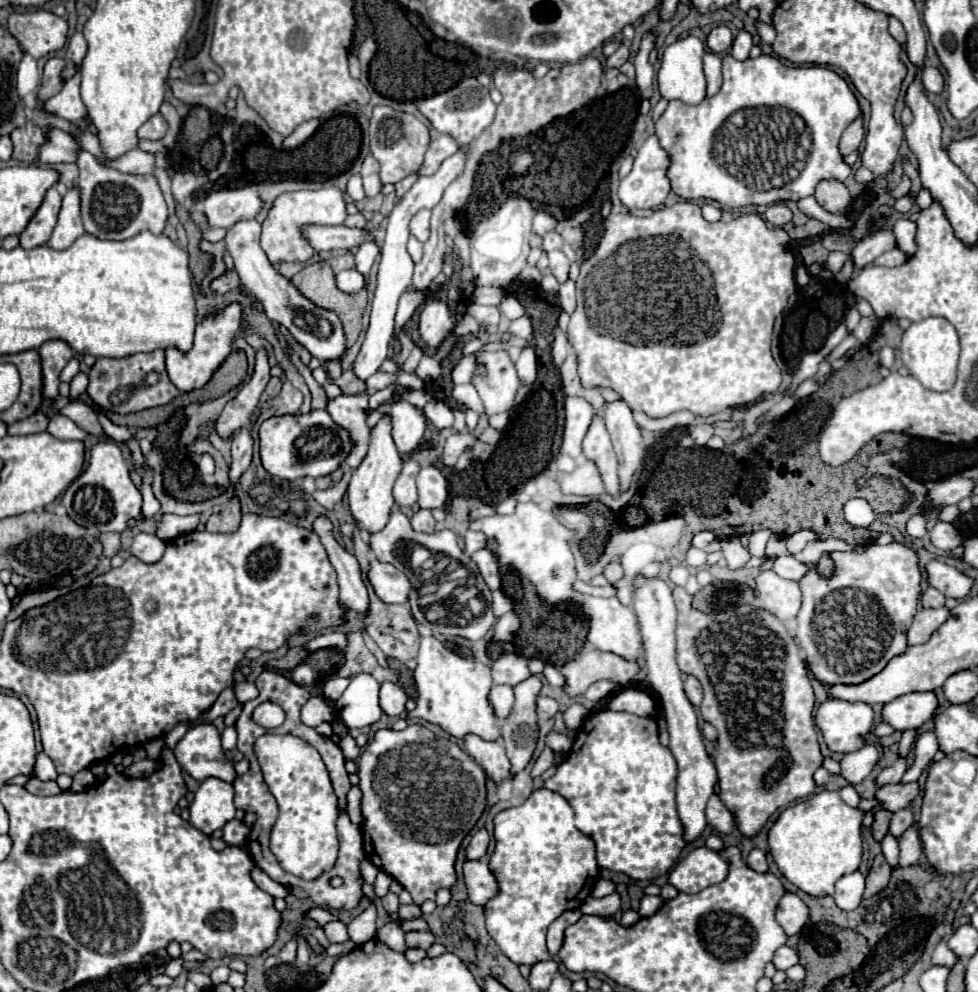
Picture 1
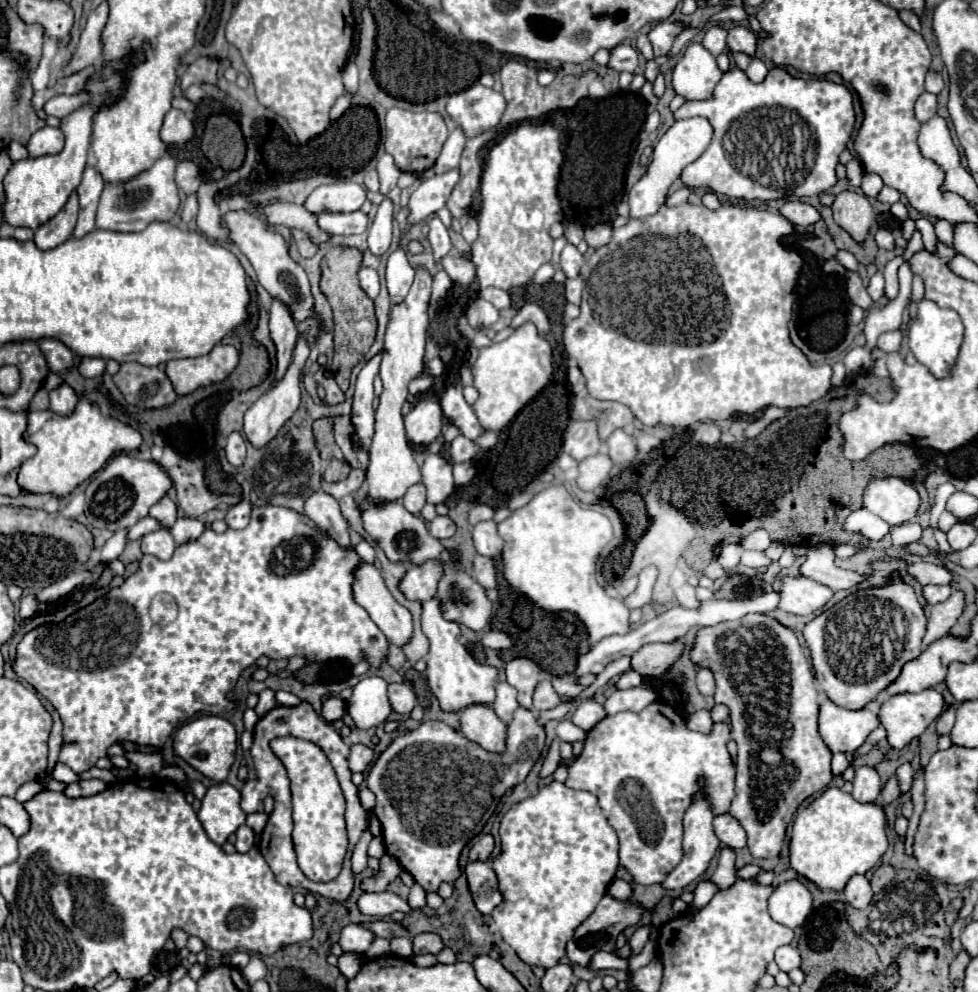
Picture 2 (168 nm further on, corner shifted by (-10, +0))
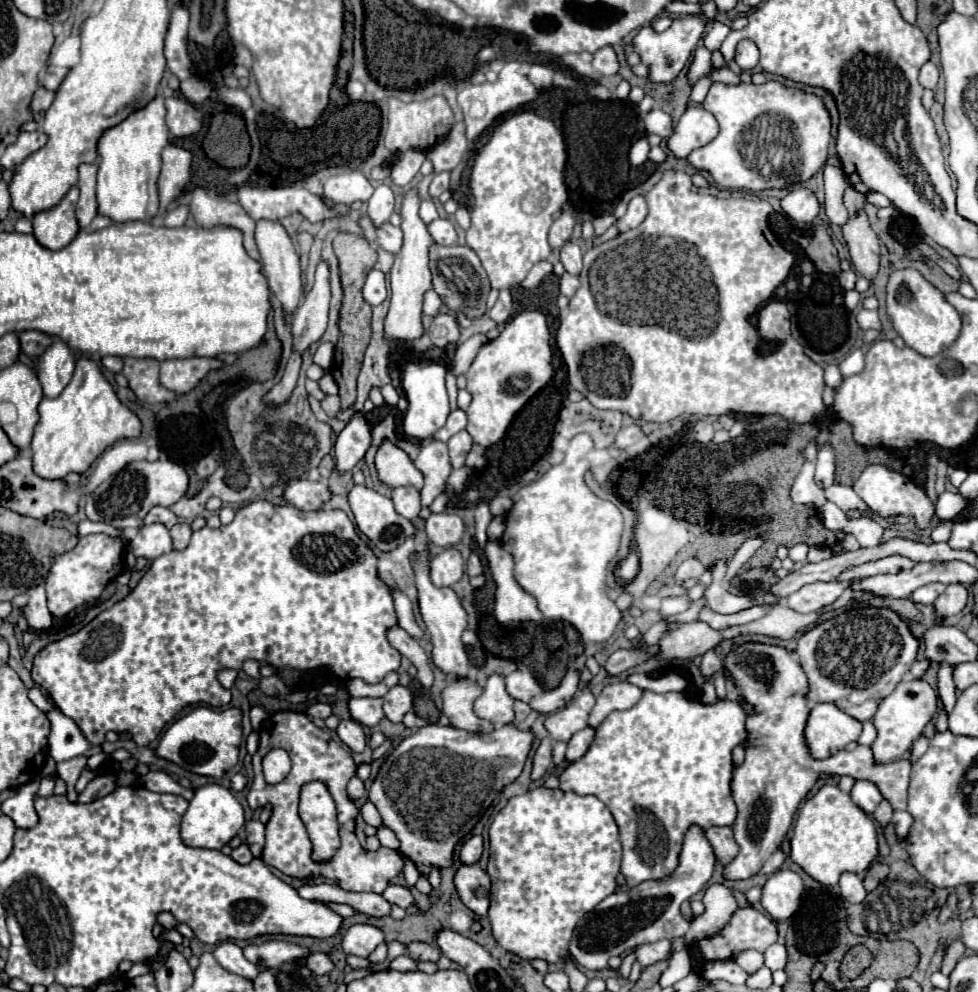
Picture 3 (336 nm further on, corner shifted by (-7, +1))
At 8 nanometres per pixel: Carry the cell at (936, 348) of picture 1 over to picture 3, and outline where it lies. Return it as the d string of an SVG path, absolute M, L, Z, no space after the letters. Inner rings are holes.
M915 269L895 271L889 277L887 287L887 315L895 331L907 343L907 347L915 349L925 357L935 357L953 345L961 331L961 317L953 305L949 305L943 293L927 283Z

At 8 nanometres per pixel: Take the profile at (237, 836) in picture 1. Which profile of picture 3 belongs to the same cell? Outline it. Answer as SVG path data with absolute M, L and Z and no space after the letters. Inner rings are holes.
M241 843L237 849L233 849L231 857L233 857L237 863L249 863L249 861L253 859L253 855L251 855L251 851L249 851L247 843Z

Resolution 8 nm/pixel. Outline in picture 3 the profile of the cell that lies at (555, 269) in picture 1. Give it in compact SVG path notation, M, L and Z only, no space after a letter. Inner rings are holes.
M569 241L569 243L563 245L563 249L561 249L561 263L563 263L563 267L565 267L567 273L579 275L581 267L583 267L581 259L583 259L583 251L579 249L577 243Z

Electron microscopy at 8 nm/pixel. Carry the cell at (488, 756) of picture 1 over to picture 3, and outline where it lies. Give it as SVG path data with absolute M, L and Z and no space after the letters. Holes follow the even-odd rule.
M471 679L451 681L443 691L443 713L453 727L469 733L489 733L495 729L493 723L473 713L473 703L481 695L481 687Z

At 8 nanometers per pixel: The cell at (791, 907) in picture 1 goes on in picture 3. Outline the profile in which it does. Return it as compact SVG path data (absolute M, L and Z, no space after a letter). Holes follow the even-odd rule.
M775 871L763 885L761 905L777 921L787 921L801 905L803 897L803 879L795 871Z

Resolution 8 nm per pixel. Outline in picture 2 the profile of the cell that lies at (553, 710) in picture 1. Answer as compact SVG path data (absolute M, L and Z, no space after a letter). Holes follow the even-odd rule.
M544 674L534 690L534 710L550 710L554 706L560 704L560 696L556 694L556 690L550 684L550 676Z

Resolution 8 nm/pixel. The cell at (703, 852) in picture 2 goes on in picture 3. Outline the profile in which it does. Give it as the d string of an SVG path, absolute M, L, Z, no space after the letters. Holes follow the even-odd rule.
M691 825L685 833L677 869L665 879L645 881L637 887L631 887L629 893L617 891L605 897L593 909L593 913L585 915L579 921L569 943L571 957L577 961L577 965L597 971L605 969L607 959L613 955L625 955L639 945L653 943L659 939L673 941L677 937L685 937L685 933L689 931L689 921L681 915L679 905L705 887L705 883L713 875L713 867L715 853L705 837L705 831L699 825Z

